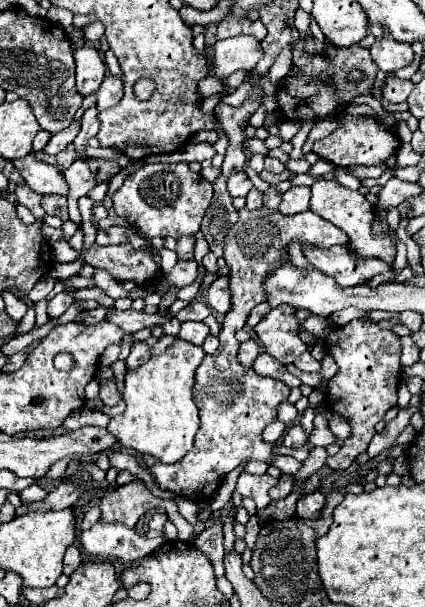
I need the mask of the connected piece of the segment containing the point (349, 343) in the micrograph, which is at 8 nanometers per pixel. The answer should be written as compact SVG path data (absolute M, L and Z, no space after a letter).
M355 319L347 325L333 327L325 343L329 355L339 367L335 377L331 377L327 383L325 403L351 425L351 437L345 439L337 455L327 457L325 465L331 469L347 469L353 459L367 449L375 435L375 425L391 407L397 405L397 385L401 381L401 341L397 333L379 329L379 325L373 321Z

